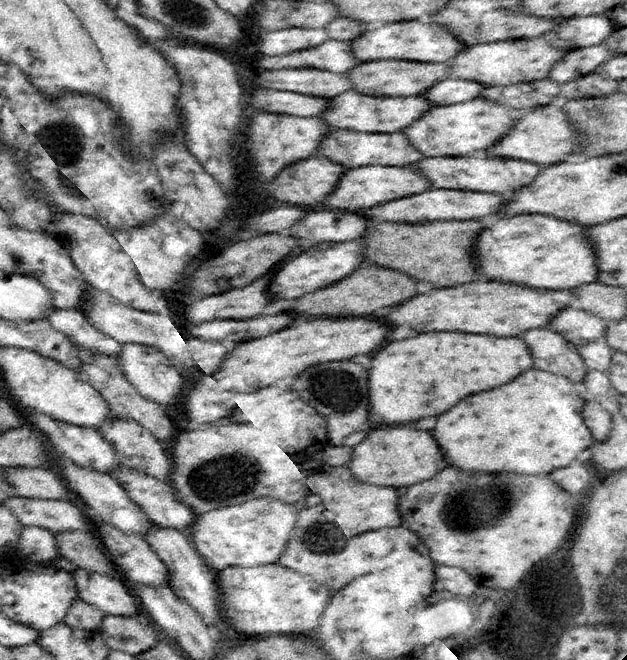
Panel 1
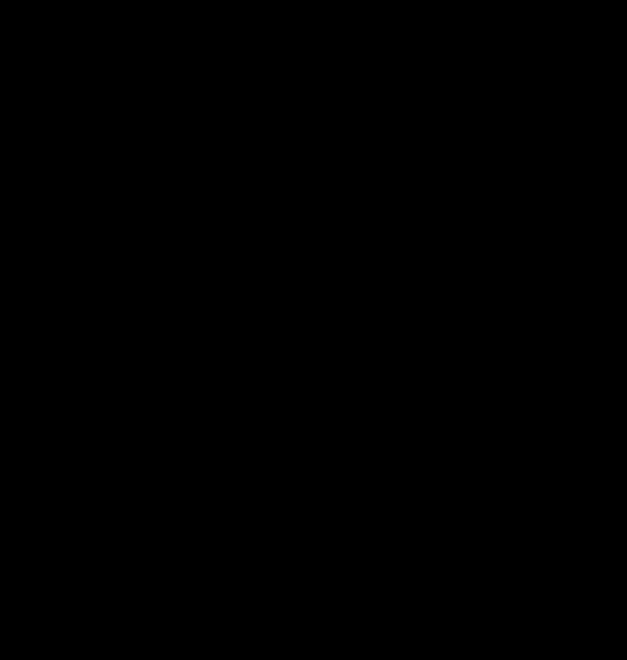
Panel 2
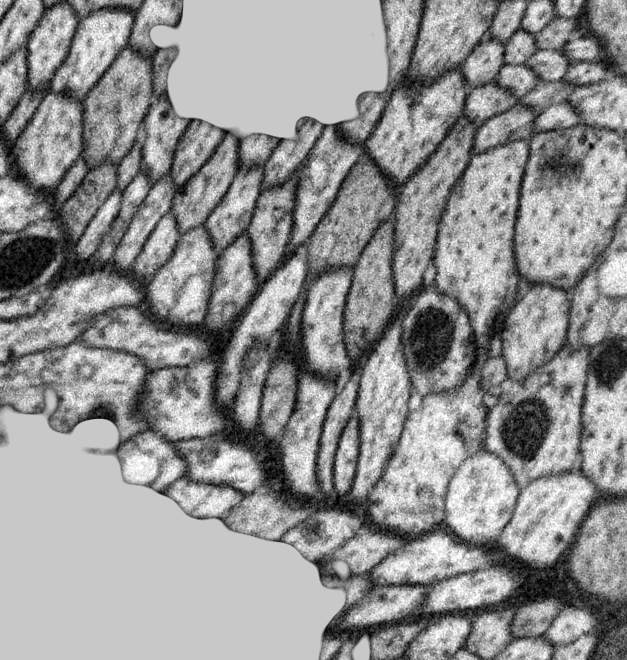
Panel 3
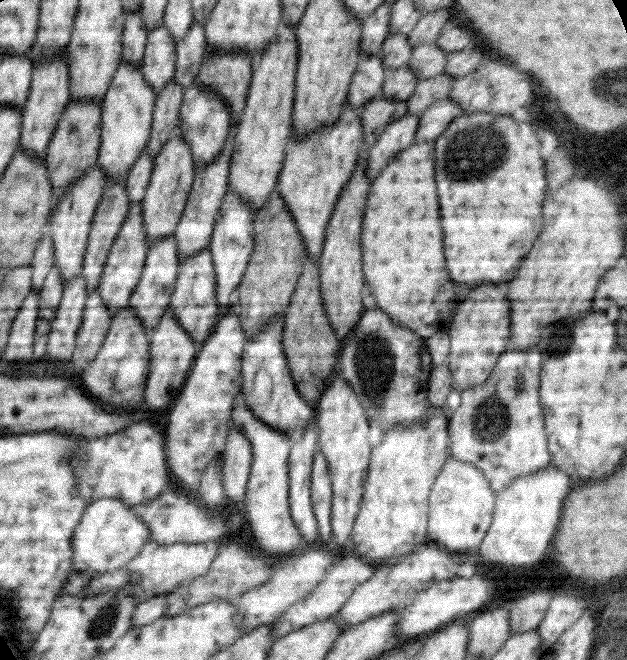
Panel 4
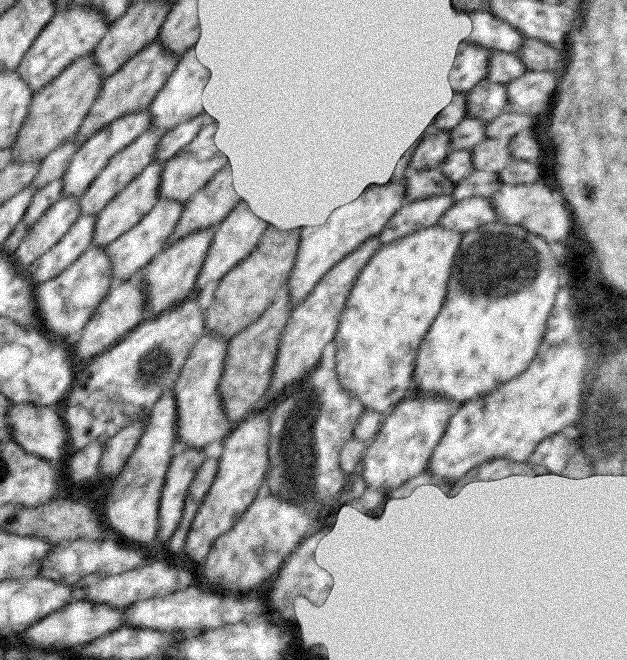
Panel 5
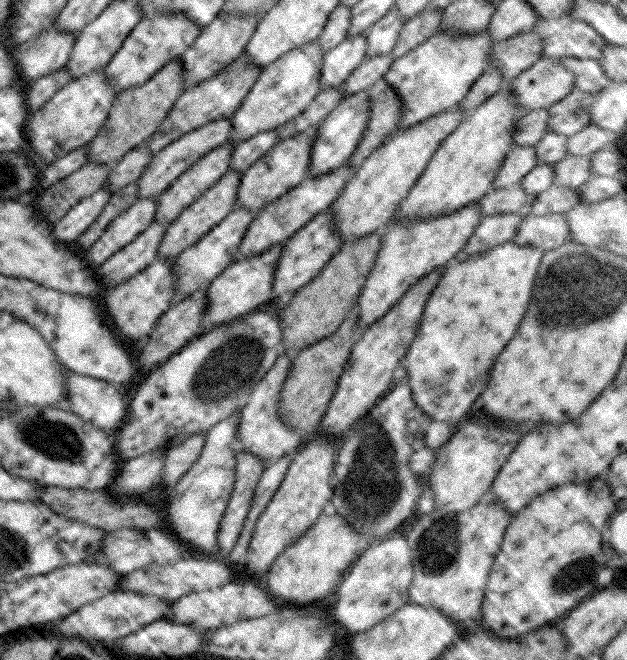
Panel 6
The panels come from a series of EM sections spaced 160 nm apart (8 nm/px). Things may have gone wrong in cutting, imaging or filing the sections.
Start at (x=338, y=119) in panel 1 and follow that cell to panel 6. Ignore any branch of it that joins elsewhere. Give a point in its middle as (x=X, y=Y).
(x=203, y=215)

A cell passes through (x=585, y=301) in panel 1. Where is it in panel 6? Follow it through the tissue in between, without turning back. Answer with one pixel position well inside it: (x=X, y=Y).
(x=522, y=160)

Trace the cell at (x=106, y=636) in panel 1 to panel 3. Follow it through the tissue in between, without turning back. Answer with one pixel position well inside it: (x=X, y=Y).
(x=491, y=633)

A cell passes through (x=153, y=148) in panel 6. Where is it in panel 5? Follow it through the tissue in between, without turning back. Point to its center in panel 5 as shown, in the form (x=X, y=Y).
(x=131, y=90)

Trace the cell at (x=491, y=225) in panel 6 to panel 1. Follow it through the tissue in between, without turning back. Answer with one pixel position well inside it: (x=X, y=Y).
(x=552, y=354)

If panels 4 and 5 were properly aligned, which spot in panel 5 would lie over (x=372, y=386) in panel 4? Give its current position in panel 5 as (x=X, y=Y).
(x=299, y=416)

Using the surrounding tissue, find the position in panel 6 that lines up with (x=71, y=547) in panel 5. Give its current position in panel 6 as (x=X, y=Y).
(x=141, y=533)

